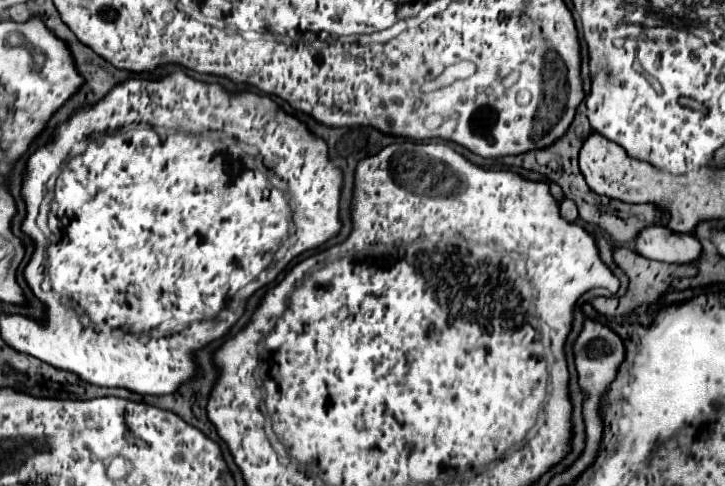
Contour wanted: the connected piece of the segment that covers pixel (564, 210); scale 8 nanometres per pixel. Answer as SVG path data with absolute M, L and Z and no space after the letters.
M573 201L561 203L561 205L559 205L559 213L563 215L563 219L565 219L565 221L571 221L571 223L573 223L573 221L577 221L577 217L579 217L579 215L577 215L577 207L575 207L575 203L573 203Z

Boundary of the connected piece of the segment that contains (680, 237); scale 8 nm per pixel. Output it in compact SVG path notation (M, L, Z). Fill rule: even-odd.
M663 225L645 227L633 245L639 255L665 263L691 263L701 251L699 241L691 233L675 233Z

